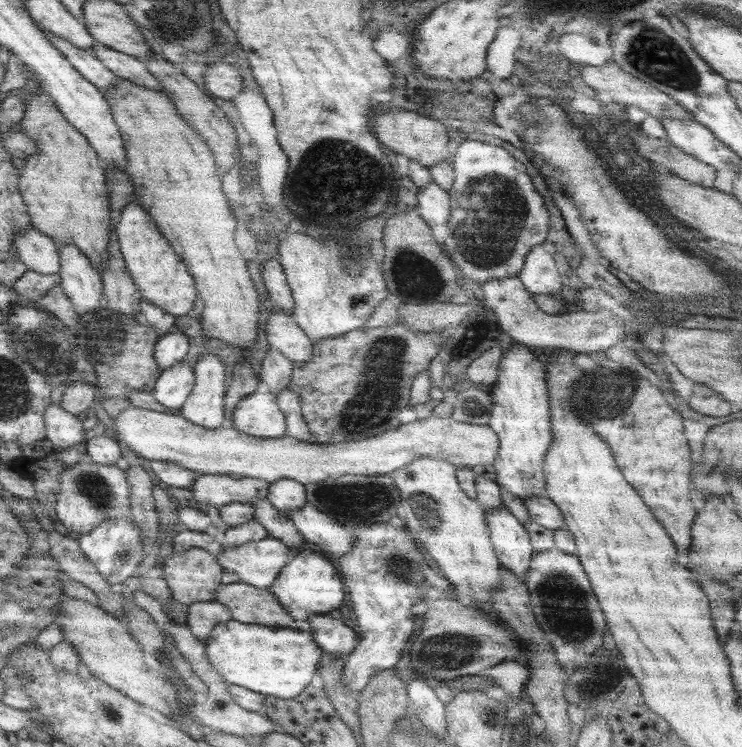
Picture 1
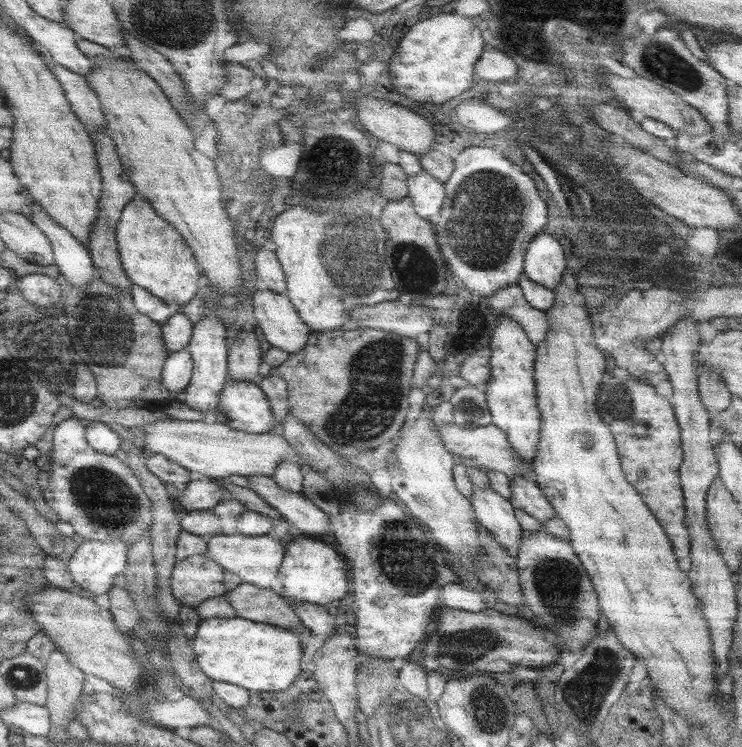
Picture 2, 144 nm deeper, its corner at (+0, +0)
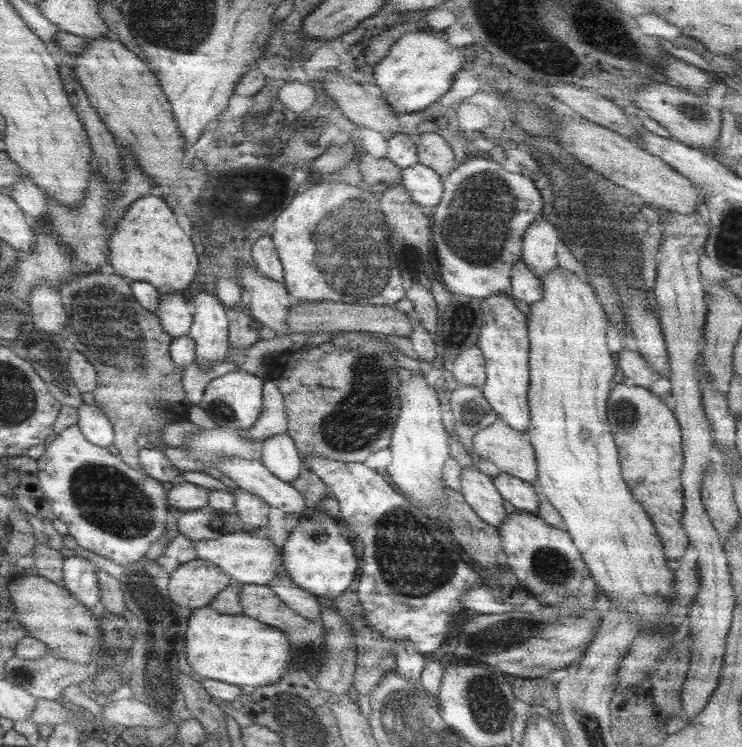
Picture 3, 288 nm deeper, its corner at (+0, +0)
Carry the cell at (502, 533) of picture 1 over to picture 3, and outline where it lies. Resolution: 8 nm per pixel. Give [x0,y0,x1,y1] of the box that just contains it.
[461,466,507,528]

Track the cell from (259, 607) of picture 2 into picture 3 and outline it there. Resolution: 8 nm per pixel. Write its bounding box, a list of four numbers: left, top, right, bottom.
[239,586,325,678]

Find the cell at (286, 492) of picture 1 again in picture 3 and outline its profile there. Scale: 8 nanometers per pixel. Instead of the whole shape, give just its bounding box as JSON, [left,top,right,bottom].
[261,432,303,484]

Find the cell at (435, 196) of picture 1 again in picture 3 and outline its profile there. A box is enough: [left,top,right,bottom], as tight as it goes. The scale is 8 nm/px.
[401,164,443,210]

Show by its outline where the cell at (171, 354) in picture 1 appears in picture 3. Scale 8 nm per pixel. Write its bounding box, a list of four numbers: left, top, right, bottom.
[153,294,195,340]

